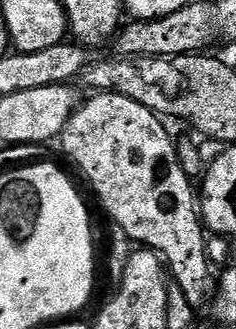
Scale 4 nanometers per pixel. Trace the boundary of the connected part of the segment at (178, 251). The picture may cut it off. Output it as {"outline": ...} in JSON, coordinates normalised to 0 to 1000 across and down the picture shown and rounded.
{"outline":[[[403,280],[352,304],[301,350],[263,401],[263,453],[331,498],[331,514],[381,547],[424,620],[449,632],[466,672],[525,696],[555,736],[674,772],[716,827],[733,863],[754,866],[809,933],[839,945],[894,912],[915,888],[915,830],[873,772],[877,699],[831,632],[831,574],[805,565],[805,538],[754,480],[754,453],[699,392],[691,359],[648,343],[610,313],[542,301],[504,283]]]}

